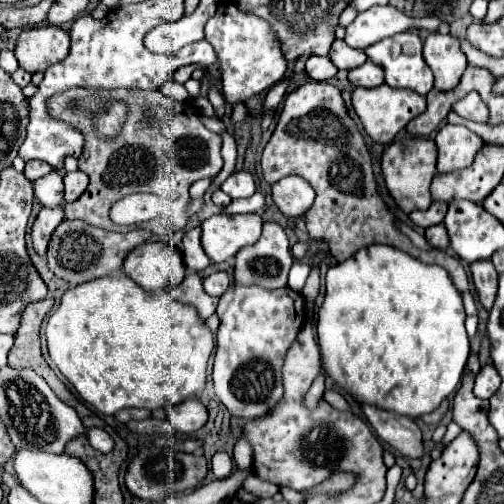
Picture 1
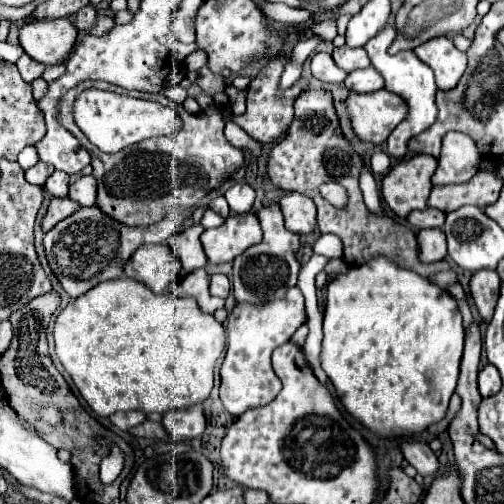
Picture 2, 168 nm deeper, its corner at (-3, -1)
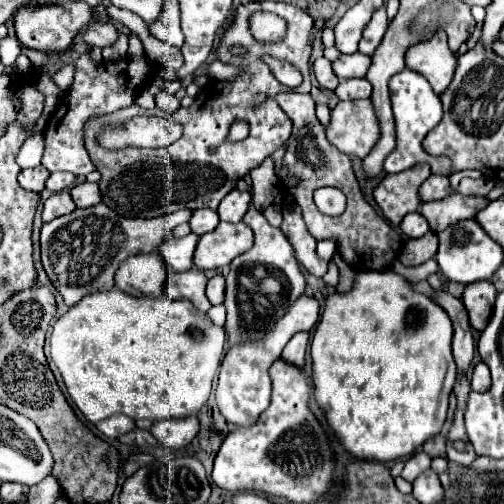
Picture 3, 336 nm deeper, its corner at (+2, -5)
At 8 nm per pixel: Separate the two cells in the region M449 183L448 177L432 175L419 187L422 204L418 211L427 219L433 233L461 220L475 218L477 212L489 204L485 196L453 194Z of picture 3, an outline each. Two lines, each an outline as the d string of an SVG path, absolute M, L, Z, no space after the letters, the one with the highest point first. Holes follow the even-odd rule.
M432 175L419 187L419 197L422 202L430 202L432 200L441 200L450 194L453 190L449 188L449 178L443 175Z
M450 194L441 200L422 202L419 212L429 222L433 233L439 233L451 224L461 220L475 218L477 212L487 207L489 200L485 196L464 196Z

